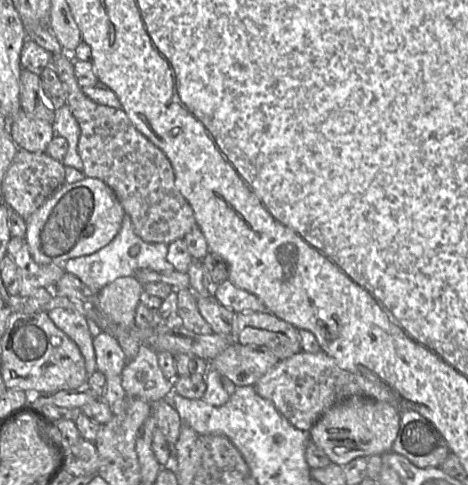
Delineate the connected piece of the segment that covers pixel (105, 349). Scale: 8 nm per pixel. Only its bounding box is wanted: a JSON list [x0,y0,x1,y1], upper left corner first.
[93,332,128,376]

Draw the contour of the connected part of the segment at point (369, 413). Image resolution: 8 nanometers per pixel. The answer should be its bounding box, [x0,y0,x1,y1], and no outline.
[310,397,401,466]

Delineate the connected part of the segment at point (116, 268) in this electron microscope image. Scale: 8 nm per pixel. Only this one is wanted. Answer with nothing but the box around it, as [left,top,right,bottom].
[62,214,174,293]

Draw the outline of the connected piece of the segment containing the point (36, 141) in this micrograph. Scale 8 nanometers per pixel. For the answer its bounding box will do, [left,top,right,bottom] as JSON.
[8,109,55,153]

